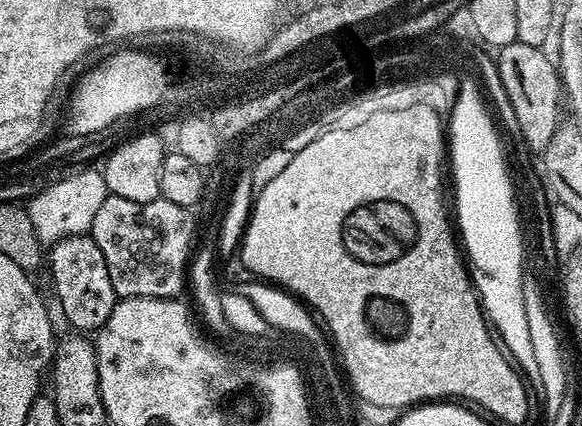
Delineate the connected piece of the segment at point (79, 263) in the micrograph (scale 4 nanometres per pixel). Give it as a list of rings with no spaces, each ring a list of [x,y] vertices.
[[[80,233],[64,237],[51,246],[47,255],[47,270],[53,276],[53,289],[61,304],[61,313],[77,331],[96,331],[111,315],[119,300],[115,287],[111,287],[111,271],[107,271],[107,259],[99,251],[92,235]]]

